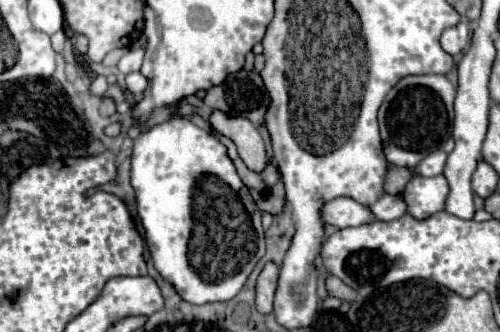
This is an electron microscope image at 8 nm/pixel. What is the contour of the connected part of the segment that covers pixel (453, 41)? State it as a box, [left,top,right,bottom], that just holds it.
[440,21,470,55]

